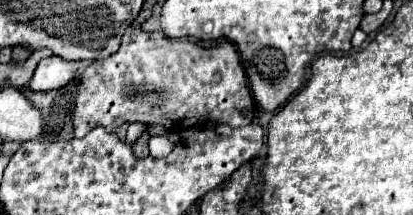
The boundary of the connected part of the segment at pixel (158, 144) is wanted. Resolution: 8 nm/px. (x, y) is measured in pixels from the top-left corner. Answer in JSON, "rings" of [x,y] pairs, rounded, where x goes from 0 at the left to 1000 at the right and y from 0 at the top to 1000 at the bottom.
{"rings":[[[390,628],[390,637],[366,637],[361,656],[361,702],[366,702],[366,730],[400,730],[419,702],[424,684],[424,656],[414,656],[409,637]]]}

